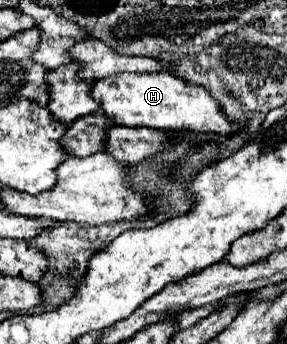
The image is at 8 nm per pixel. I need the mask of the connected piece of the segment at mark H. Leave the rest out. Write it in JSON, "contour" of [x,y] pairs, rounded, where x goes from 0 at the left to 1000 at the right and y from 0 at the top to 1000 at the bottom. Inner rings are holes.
{"contour":[[[418,209],[397,221],[328,233],[321,267],[348,314],[404,360],[425,366],[509,366],[551,378],[676,378],[676,384],[760,384],[808,390],[843,360],[808,355],[767,320],[767,302],[704,250],[662,250],[592,209]]]}

